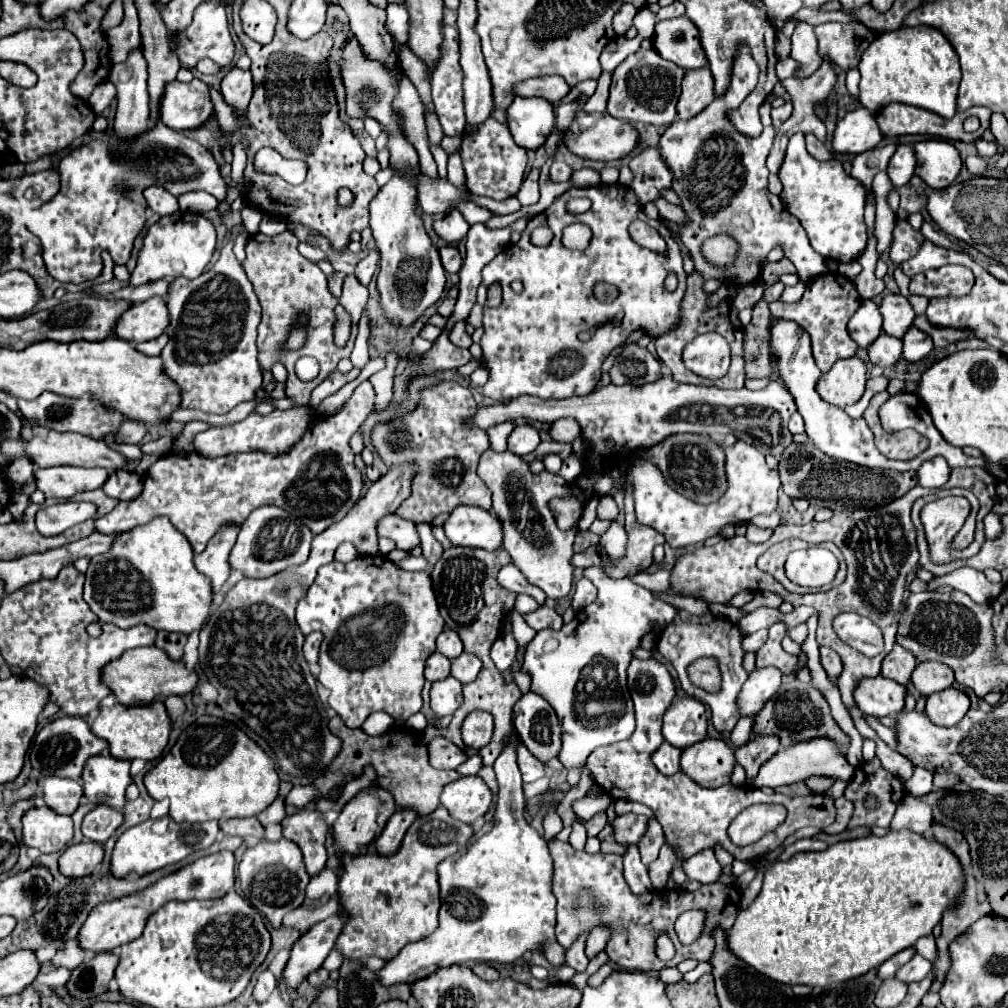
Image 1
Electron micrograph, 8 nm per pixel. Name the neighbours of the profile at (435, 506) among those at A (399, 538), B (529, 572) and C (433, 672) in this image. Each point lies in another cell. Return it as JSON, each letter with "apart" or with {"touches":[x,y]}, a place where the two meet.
{"A":{"touches":[404,518]},"B":{"touches":[482,479]},"C":"apart"}

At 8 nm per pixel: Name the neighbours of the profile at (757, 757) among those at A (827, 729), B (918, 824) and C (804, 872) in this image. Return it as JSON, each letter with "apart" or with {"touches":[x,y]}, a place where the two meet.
{"A":{"touches":[770,734]},"B":"apart","C":"apart"}

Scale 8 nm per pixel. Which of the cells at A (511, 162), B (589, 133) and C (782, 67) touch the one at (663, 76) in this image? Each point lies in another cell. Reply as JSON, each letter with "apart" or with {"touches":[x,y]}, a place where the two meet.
{"A":"apart","B":{"touches":[617,117]},"C":"apart"}

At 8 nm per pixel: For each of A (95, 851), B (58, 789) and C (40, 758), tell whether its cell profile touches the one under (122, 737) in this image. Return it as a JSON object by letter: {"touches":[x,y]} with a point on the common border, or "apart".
{"A":"apart","B":"apart","C":{"touches":[101,738]}}

